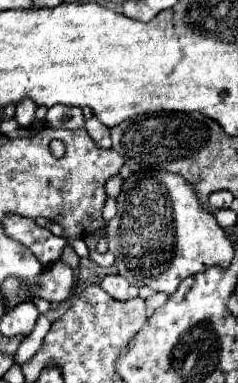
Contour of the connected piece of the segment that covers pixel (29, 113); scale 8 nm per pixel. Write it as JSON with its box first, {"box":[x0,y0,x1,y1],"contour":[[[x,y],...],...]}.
{"box":[16,99,36,129],"contour":[[[24,99],[20,105],[16,105],[16,121],[20,127],[28,129],[36,119],[36,105],[28,99]]]}

